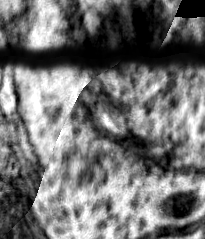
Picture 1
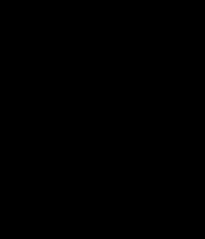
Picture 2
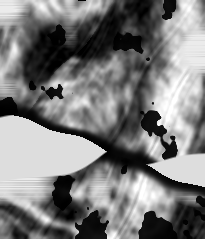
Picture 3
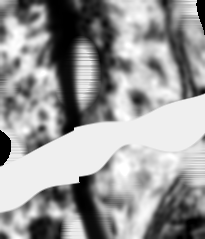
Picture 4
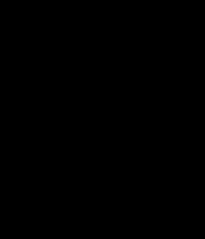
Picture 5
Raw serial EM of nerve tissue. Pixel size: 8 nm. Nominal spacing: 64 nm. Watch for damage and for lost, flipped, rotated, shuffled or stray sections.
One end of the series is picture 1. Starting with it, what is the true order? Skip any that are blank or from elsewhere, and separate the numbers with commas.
1, 4, 3

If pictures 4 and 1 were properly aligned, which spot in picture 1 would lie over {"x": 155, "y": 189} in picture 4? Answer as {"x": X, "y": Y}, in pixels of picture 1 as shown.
{"x": 44, "y": 128}

